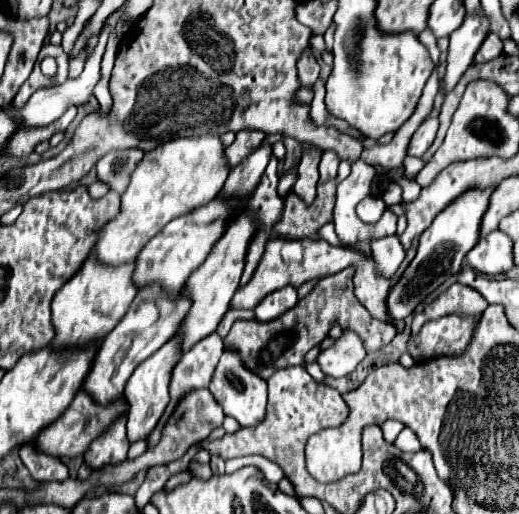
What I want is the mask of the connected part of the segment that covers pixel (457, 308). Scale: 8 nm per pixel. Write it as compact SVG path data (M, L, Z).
M454 283L450 289L446 289L444 293L440 293L430 305L424 307L422 313L414 315L414 321L412 321L412 333L418 333L424 323L432 321L432 319L439 319L444 315L450 315L450 313L460 313L460 315L480 315L484 313L484 309L488 307L486 299L466 287L466 285L460 285L460 283Z

